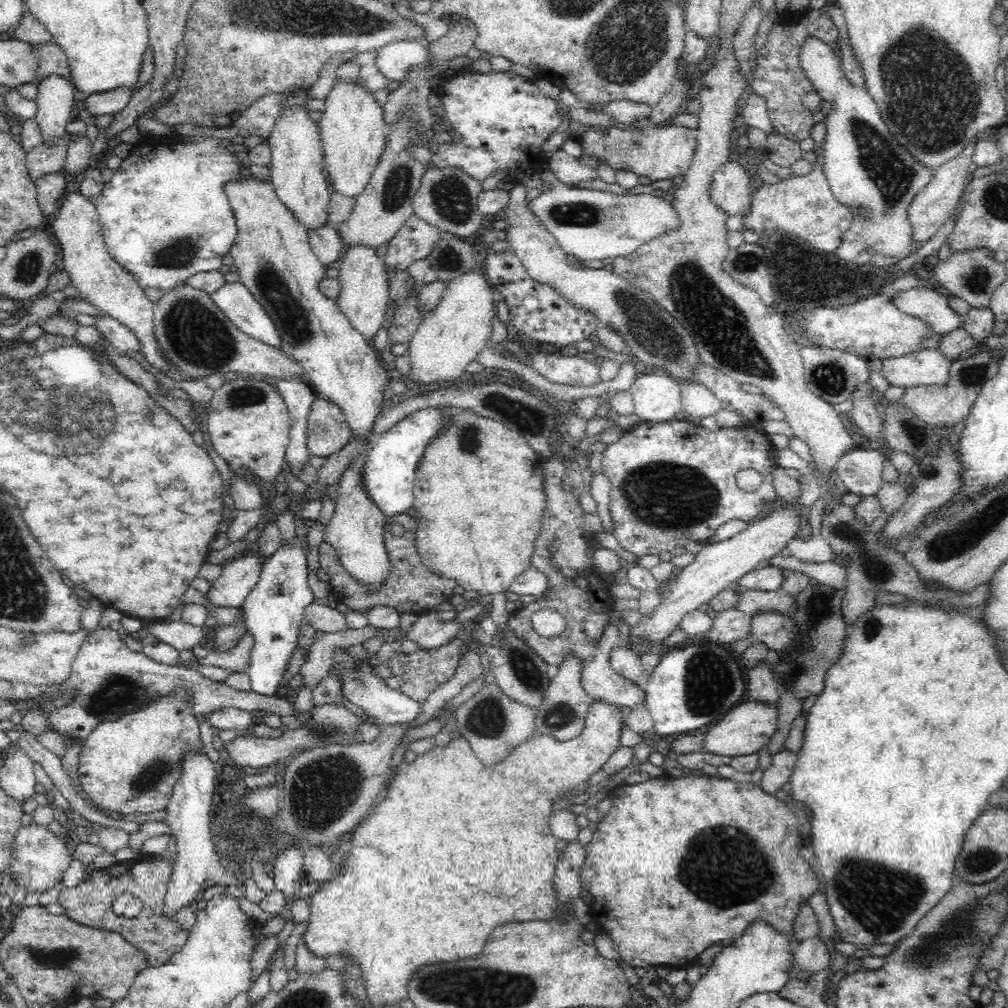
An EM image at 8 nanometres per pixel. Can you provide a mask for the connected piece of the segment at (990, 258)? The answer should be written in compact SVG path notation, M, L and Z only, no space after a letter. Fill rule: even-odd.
M978 247L955 249L948 262L938 262L934 266L934 274L945 290L950 290L952 296L966 301L971 308L989 308L992 296L1000 284L1007 280L1005 265L993 256L992 249Z

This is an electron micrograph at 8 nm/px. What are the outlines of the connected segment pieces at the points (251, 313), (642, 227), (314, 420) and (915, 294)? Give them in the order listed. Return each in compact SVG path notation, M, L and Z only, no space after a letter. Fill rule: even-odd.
M241 281L224 283L211 295L214 304L242 331L266 346L282 350L277 327Z
M554 182L554 188L540 193L530 202L535 215L544 223L548 231L558 241L562 250L568 255L582 260L613 260L618 256L625 256L634 252L642 243L646 243L666 231L678 230L681 226L680 215L674 205L670 206L666 200L640 194L640 196L614 196L608 191L573 187L566 188L562 182Z
M317 396L307 418L306 444L311 456L324 456L341 451L352 440L343 410Z
M925 287L906 292L889 292L891 301L902 312L922 320L930 332L940 336L962 326L962 318L950 308L949 297Z

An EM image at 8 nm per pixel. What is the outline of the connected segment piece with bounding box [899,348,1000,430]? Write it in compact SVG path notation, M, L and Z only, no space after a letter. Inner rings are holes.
M984 348L982 352L976 352L976 354L966 359L952 361L949 370L949 380L945 386L906 387L904 395L899 402L909 412L915 414L918 420L921 420L928 426L936 430L939 428L952 430L957 422L963 422L966 416L970 414L972 405L977 399L978 393L982 390L983 384L986 384L986 381L989 381L998 372L999 366Z

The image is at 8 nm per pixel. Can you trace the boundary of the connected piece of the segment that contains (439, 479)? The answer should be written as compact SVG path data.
M459 409L454 410L454 418L450 422L450 426L440 432L440 436L428 444L422 458L418 461L414 477L414 503L413 507L418 514L416 518L417 532L416 545L417 552L423 561L423 564L433 573L447 580L454 580L458 586L462 586L464 590L474 590L479 596L488 598L497 592L508 591L512 582L523 573L531 568L531 561L535 549L534 542L537 540L540 530L540 518L543 516L544 506L547 504L547 497L544 484L545 472L544 457L534 452L530 445L522 436L512 432L504 425L492 419L474 414L474 411Z

